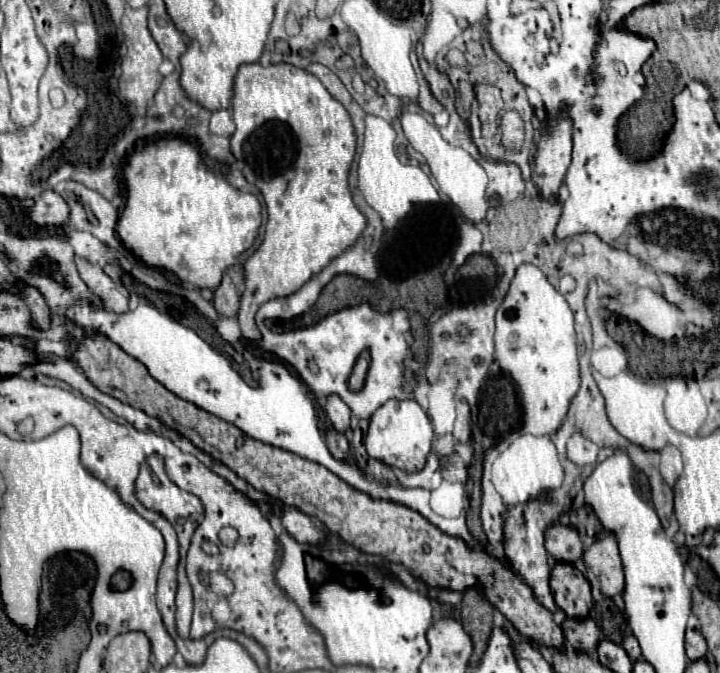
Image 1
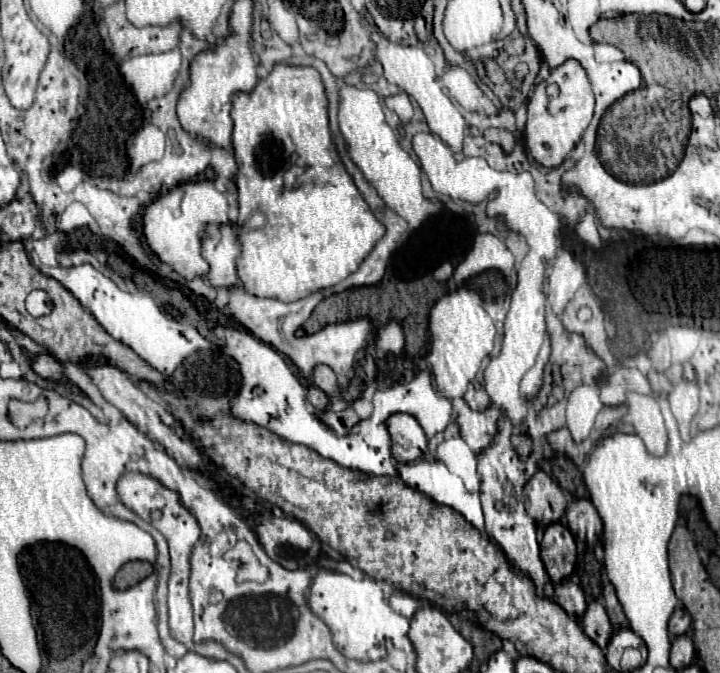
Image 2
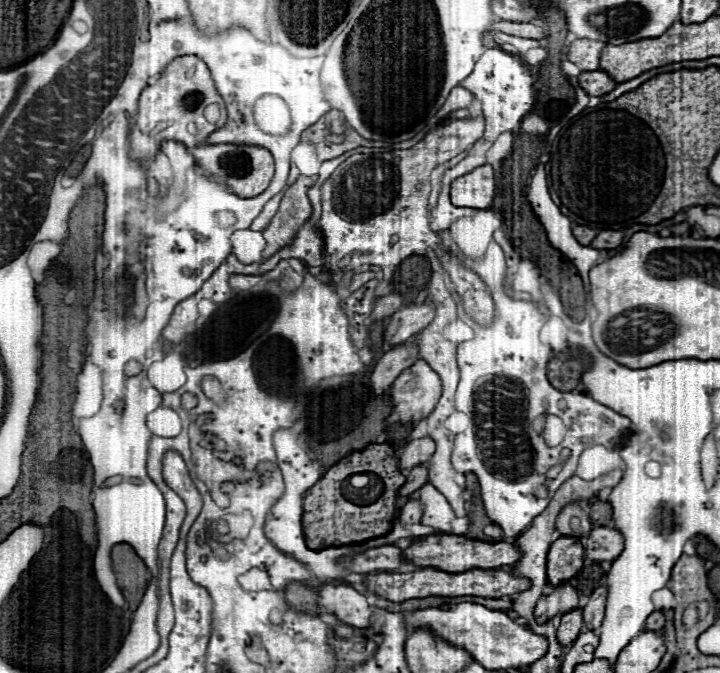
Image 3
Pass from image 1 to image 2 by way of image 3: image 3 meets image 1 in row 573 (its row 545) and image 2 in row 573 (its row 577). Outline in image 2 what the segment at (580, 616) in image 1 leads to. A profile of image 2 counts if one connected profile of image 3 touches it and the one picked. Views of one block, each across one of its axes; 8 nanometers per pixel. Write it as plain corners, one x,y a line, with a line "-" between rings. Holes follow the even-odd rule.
550,524
540,542
540,556
554,584
568,580
576,566
576,542
570,530
562,524

